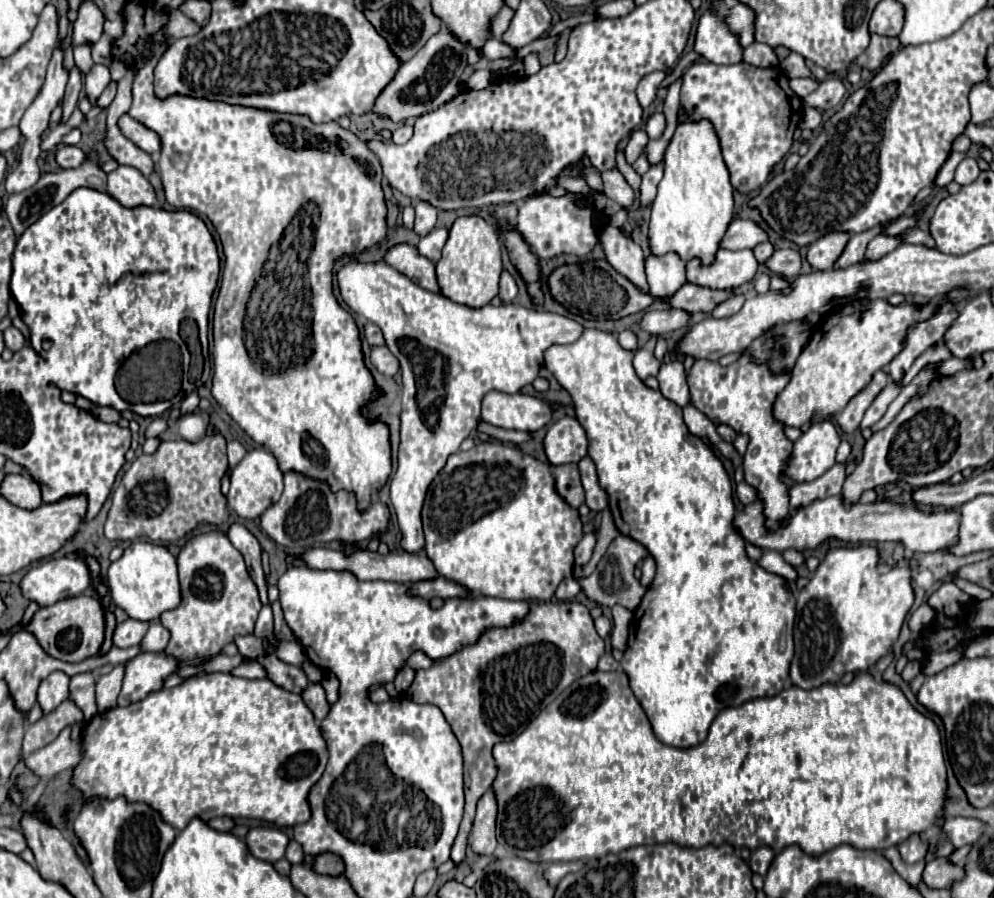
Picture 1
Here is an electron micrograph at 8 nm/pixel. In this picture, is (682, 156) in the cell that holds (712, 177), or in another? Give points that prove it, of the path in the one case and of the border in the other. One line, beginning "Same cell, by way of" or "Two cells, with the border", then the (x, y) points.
Same cell, by way of (697, 166)

